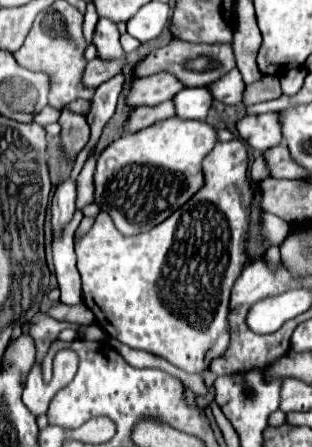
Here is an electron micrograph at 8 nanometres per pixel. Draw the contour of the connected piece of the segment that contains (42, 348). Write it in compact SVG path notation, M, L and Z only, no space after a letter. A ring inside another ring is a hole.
M39 312L33 320L31 320L31 330L29 334L33 336L35 340L35 346L37 346L37 360L41 362L43 356L47 354L47 348L51 346L51 342L57 340L57 334L65 328L73 328L77 330L79 324L71 324L71 322L57 322L53 318L49 318L47 314Z

